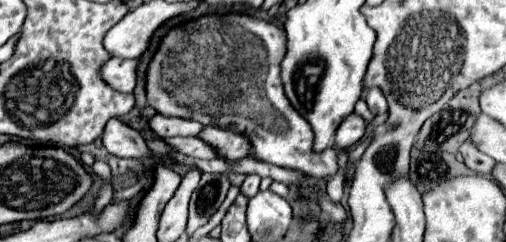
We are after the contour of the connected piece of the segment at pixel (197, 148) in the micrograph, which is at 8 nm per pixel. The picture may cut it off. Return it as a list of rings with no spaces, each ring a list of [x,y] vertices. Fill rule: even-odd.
[[[166,138],[166,142],[172,148],[176,148],[178,152],[182,152],[186,156],[192,156],[192,158],[204,158],[204,160],[218,158],[218,152],[200,138],[172,138],[172,140]]]

